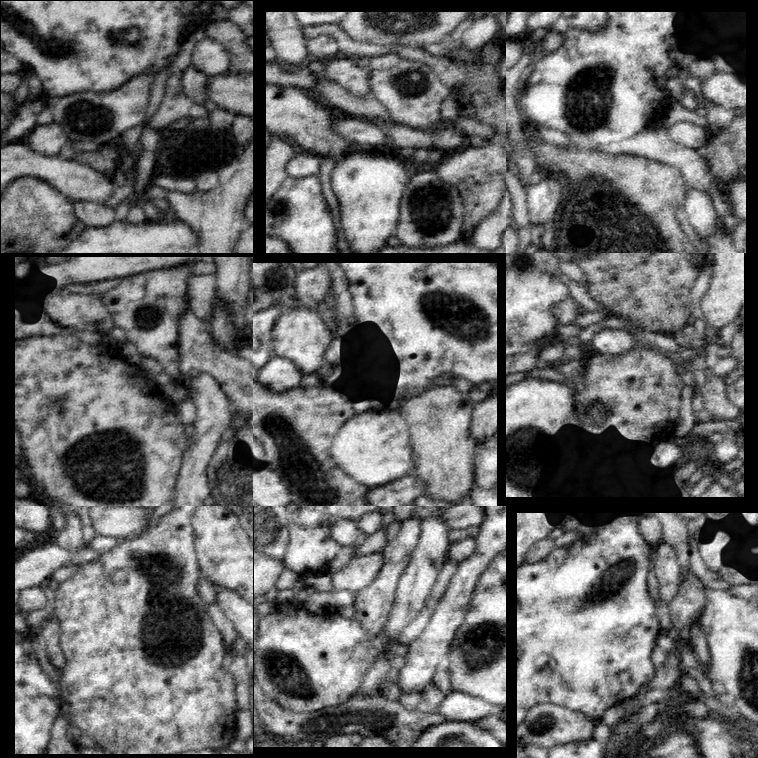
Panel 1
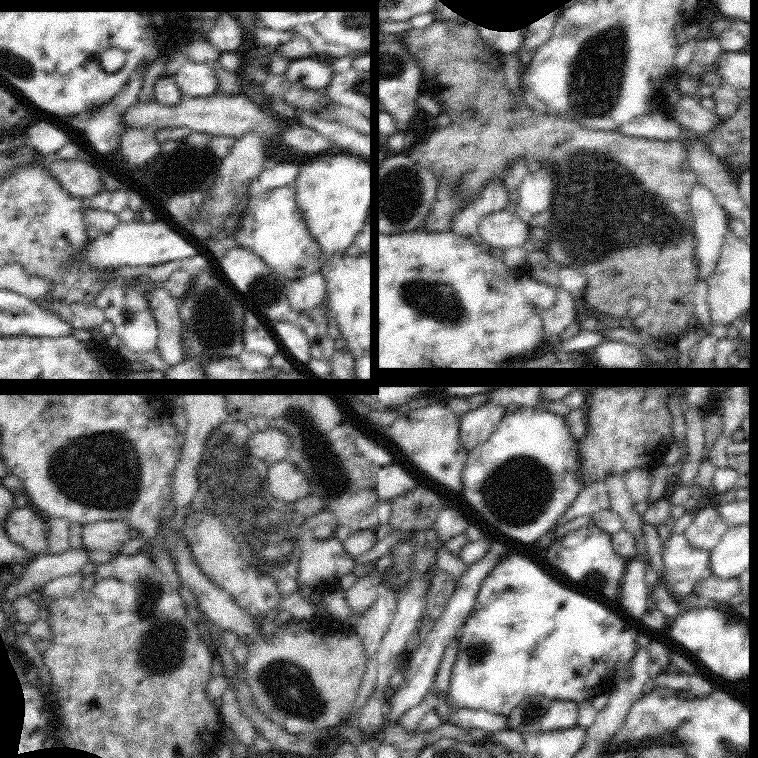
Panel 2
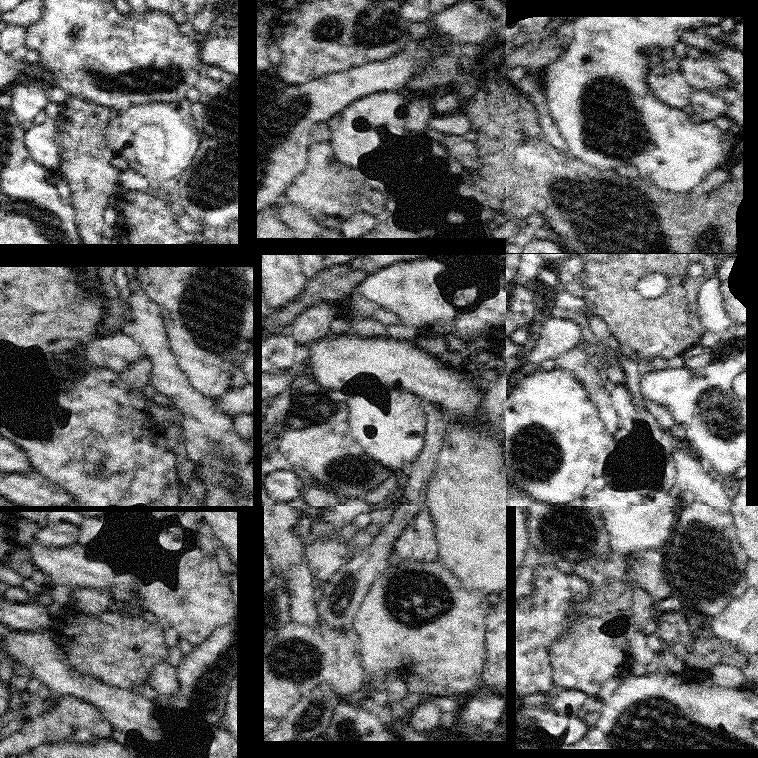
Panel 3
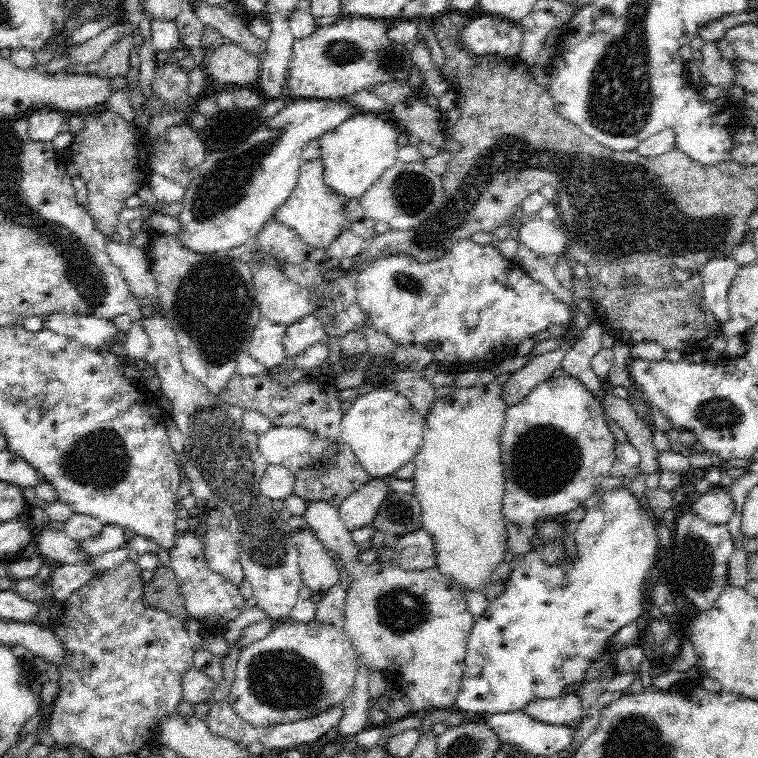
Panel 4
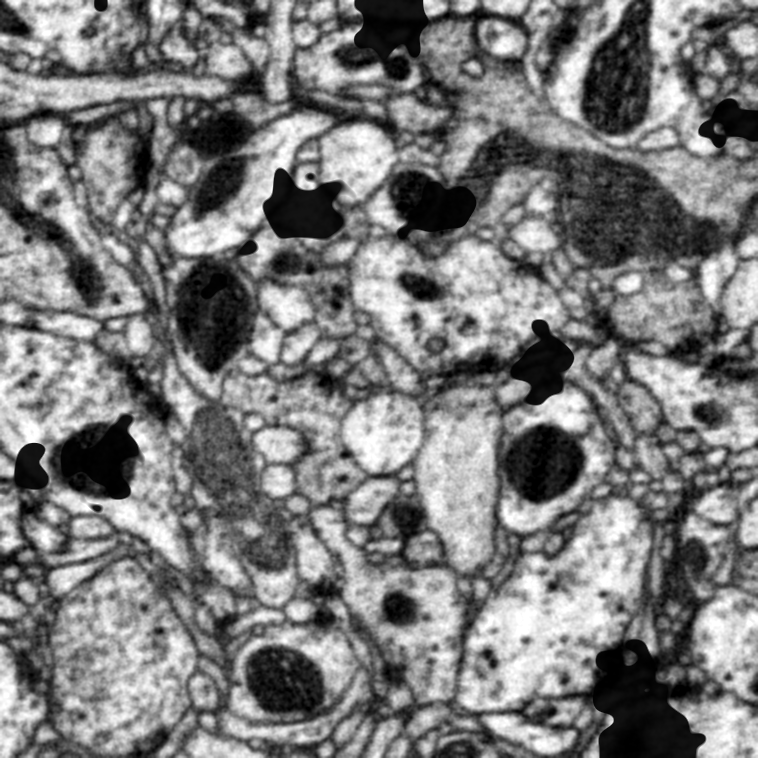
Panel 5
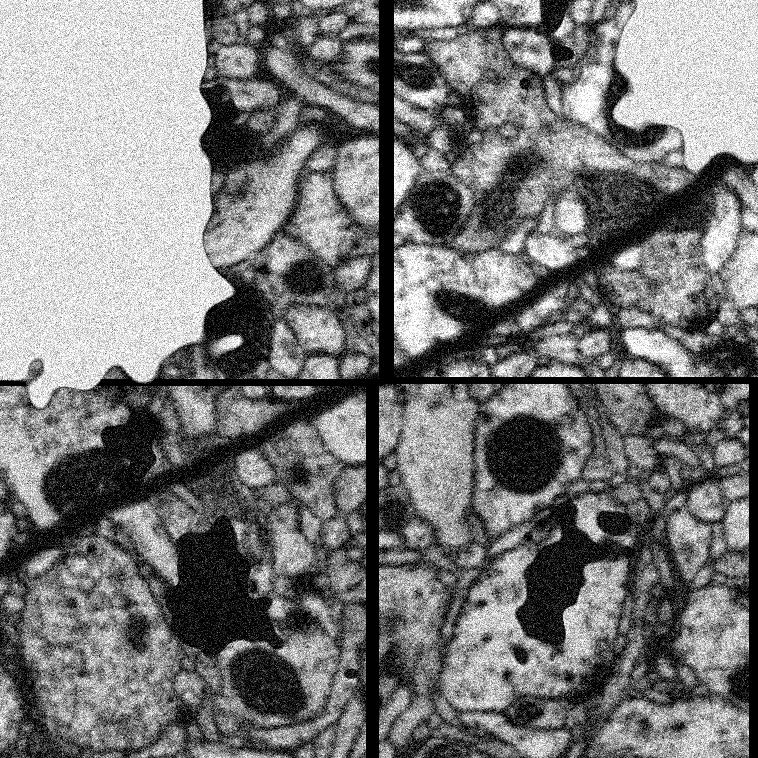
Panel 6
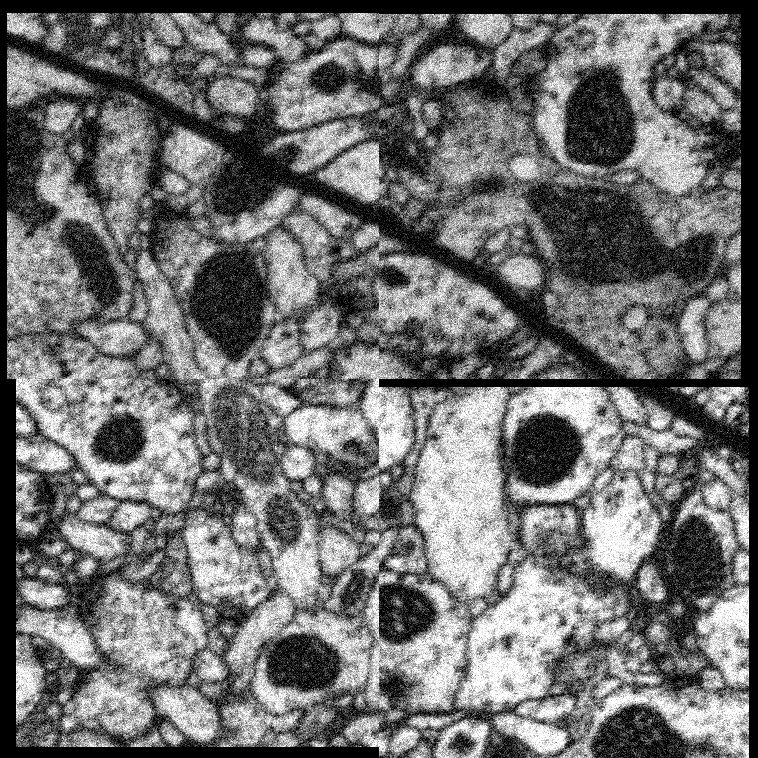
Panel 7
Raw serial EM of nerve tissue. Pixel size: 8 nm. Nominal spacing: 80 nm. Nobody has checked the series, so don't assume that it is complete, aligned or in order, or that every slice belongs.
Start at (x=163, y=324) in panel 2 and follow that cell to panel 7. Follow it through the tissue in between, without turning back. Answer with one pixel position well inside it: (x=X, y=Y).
(x=34, y=242)

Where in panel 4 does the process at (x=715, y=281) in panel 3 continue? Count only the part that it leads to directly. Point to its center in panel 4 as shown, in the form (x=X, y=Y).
(x=718, y=274)

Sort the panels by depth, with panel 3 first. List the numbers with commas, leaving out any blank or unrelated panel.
3, 7, 4, 5, 6, 2, 1

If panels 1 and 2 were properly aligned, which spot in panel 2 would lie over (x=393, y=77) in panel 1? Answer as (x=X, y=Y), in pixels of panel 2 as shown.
(x=364, y=84)

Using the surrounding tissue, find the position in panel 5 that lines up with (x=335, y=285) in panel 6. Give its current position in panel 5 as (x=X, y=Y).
(x=315, y=271)

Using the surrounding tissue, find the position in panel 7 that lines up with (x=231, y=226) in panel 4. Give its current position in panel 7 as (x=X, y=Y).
(x=249, y=220)

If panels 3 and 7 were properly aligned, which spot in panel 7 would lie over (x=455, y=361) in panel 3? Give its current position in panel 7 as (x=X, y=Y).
(x=438, y=358)

